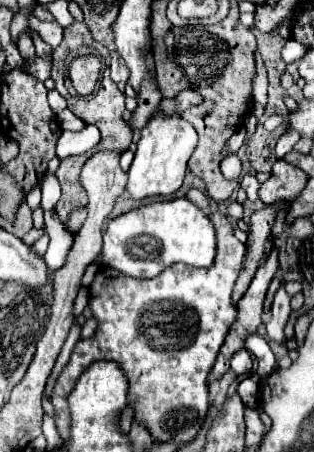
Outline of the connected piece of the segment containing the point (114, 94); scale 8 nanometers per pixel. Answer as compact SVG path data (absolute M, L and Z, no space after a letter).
M104 52L103 59L106 65L102 73L101 85L99 85L99 89L97 89L97 93L93 95L93 97L70 97L71 99L67 99L69 101L69 109L77 115L77 117L81 117L85 123L95 123L97 127L99 127L99 131L101 131L101 141L99 141L99 151L101 149L117 149L117 151L125 151L125 149L129 149L129 145L131 145L131 129L127 127L127 123L123 121L123 117L121 117L121 113L125 111L125 95L117 89L117 85L111 81L110 77L110 62L111 56L109 52Z

